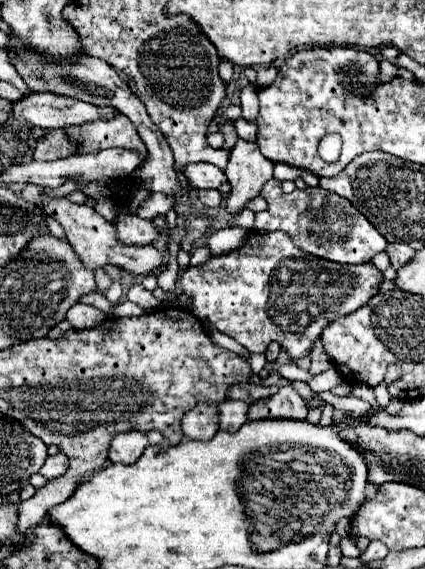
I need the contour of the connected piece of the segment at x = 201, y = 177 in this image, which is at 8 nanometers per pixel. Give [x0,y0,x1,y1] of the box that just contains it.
[182,164,226,190]

